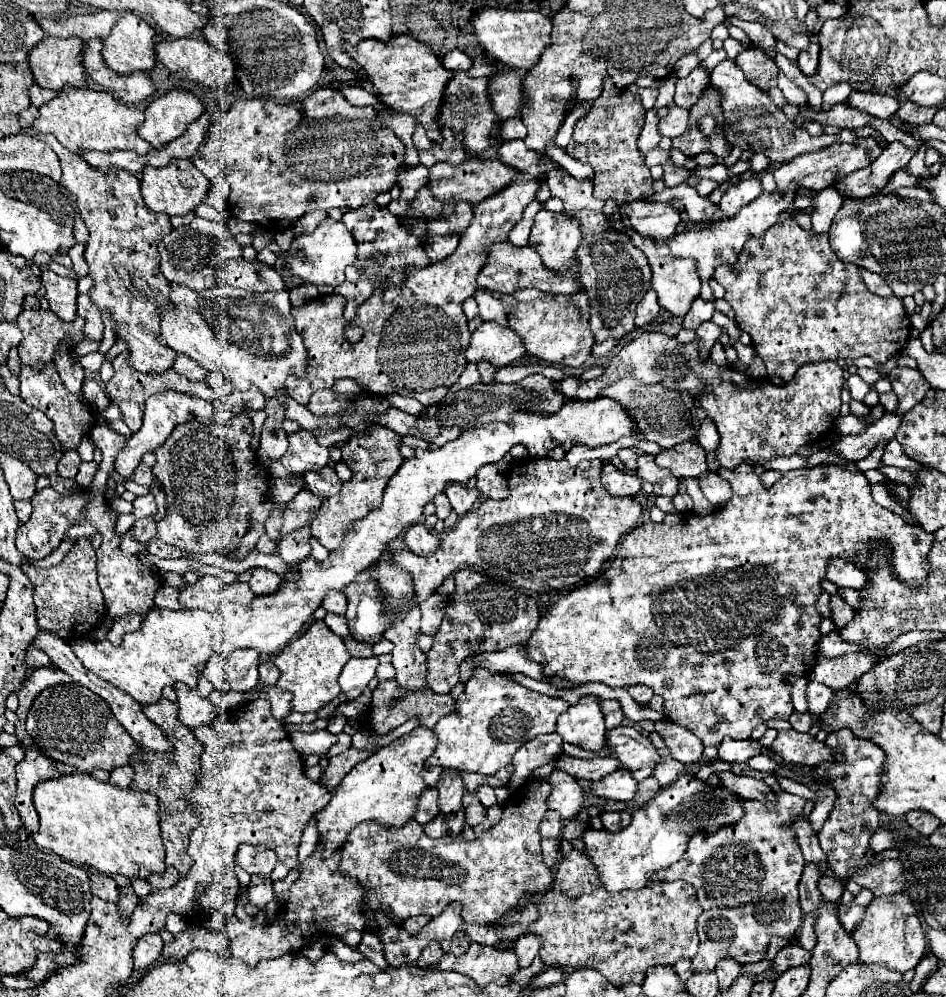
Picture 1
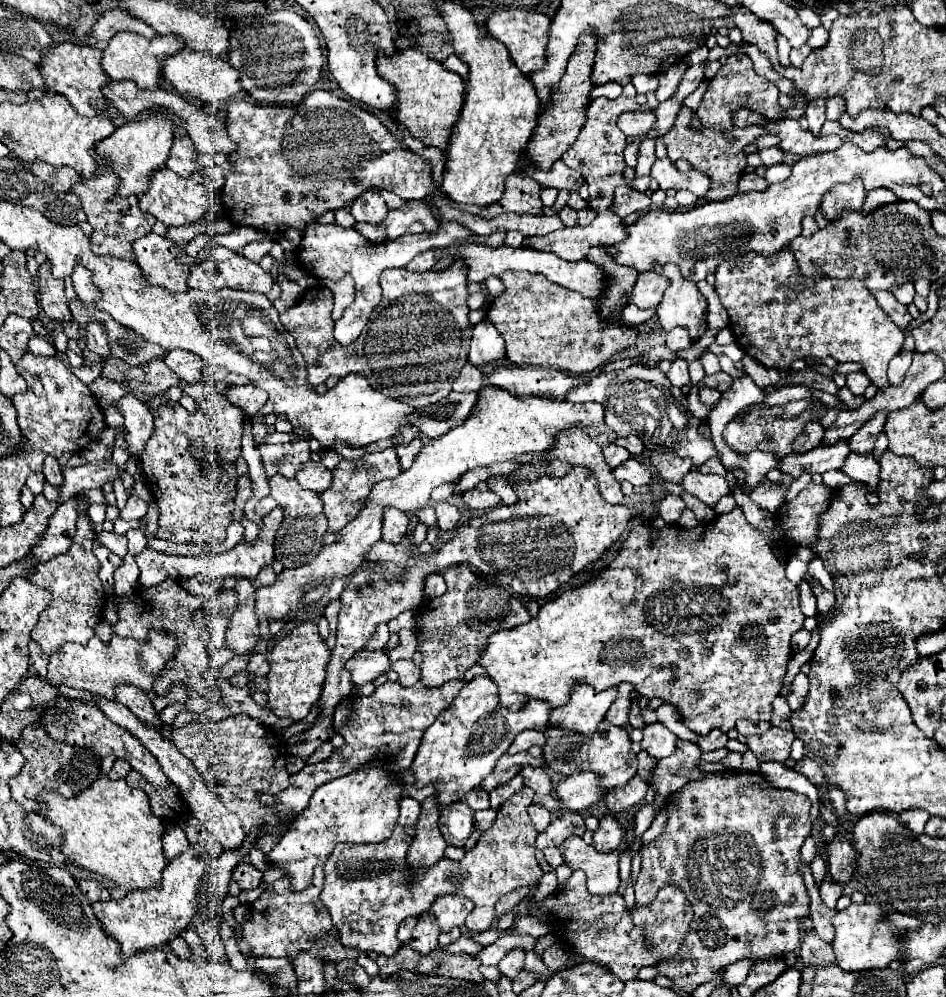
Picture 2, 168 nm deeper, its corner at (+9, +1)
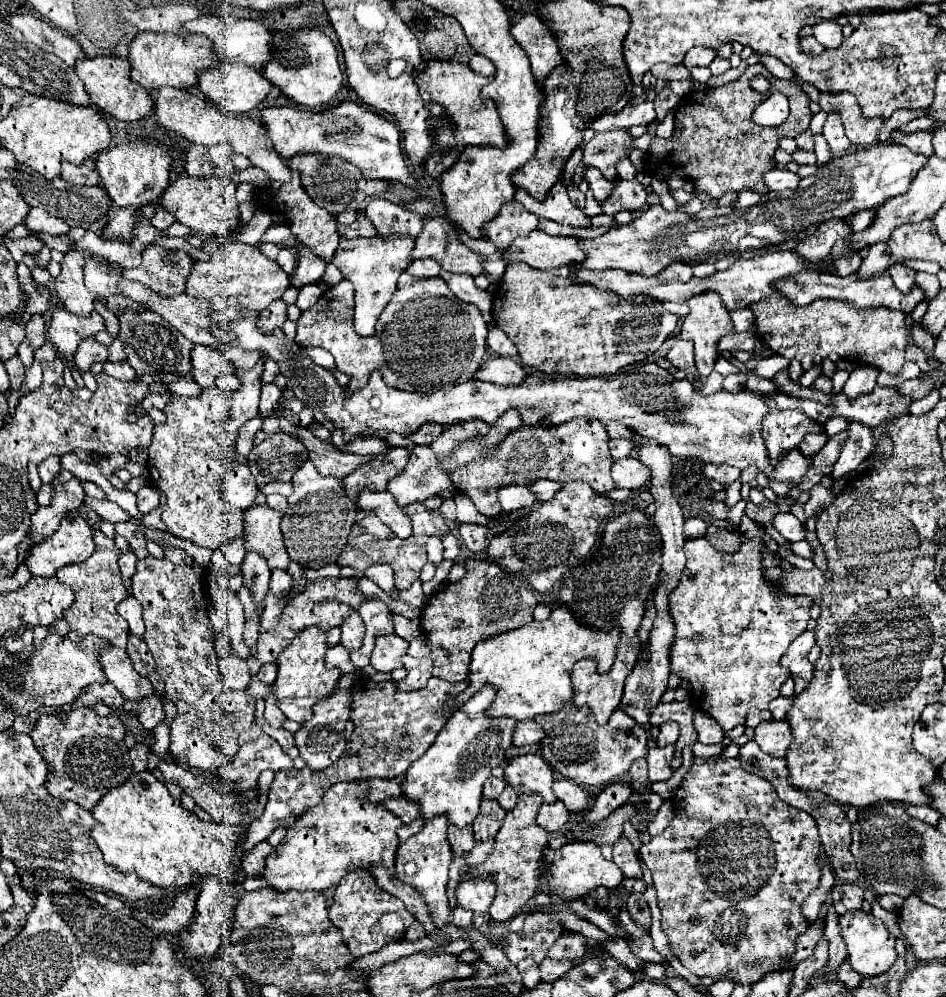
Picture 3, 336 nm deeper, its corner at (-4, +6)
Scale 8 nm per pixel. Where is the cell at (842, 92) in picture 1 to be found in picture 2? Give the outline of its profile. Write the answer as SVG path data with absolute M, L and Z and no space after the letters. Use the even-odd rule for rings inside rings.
M816 99L816 101L810 101L808 103L808 107L806 107L806 119L810 123L810 131L816 131L816 135L818 135L822 123L826 121L824 99Z

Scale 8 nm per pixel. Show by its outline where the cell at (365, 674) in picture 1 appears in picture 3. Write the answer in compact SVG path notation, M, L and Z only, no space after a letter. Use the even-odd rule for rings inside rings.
M397 634L379 636L375 640L375 648L371 654L371 666L377 672L393 672L397 668L403 668L401 656L407 654L407 648L409 648L409 642L399 638Z

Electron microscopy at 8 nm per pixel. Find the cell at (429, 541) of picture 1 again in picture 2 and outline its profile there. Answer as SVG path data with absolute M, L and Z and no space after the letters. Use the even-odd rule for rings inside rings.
M388 509L384 511L384 529L382 539L388 543L400 543L408 533L408 517L402 511Z

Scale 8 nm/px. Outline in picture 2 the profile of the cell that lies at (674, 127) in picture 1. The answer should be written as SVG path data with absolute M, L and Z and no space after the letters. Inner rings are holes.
M642 111L642 113L626 113L620 115L620 129L624 131L626 137L644 137L648 131L652 131L656 125L656 115L652 111Z

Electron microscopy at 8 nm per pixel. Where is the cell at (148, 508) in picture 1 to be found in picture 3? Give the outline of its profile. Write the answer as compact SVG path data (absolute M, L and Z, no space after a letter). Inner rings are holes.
M143 486L135 496L137 496L137 508L141 514L147 514L159 506L159 492L153 486Z

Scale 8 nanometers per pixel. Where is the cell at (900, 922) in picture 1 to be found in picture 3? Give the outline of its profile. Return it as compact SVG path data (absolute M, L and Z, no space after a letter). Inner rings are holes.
M855 910L855 912L843 914L843 916L839 916L839 926L841 926L843 942L847 946L849 962L865 978L879 976L879 974L887 972L893 966L893 962L897 960L895 938L889 934L889 930L885 928L885 924L881 920L873 918L873 914L867 914L863 910Z

